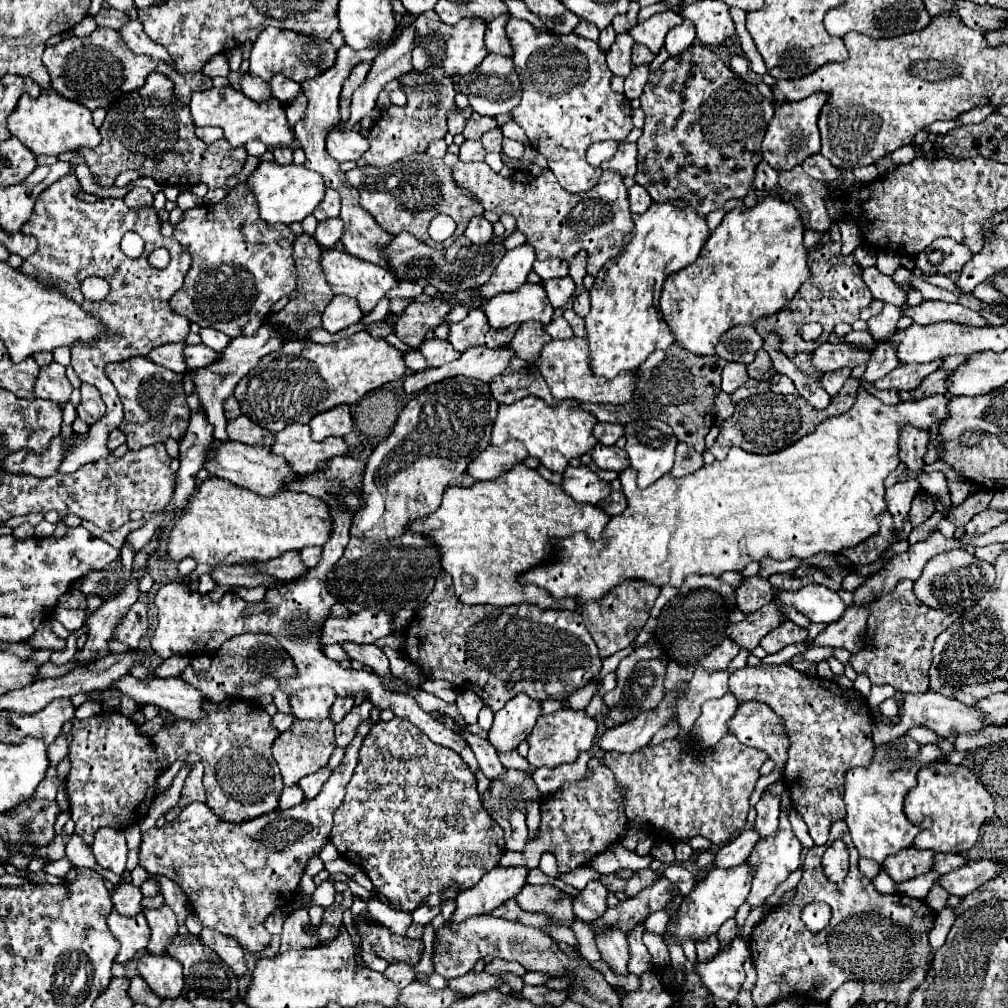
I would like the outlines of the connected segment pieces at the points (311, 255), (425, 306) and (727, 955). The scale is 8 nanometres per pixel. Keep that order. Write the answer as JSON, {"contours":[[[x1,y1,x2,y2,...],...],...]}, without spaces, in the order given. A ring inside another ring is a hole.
{"contours":[[[299,235,295,245,293,245,293,257,295,257,295,267,297,267,297,283,299,283,299,295,287,303,287,307,271,317,271,325,291,325,295,317,303,317,303,333,299,333,299,339,307,337,307,331,313,327,321,327,321,315,327,303,333,299,331,287,327,281,323,281,323,271,319,269,319,243,311,235]],[[433,297,425,303,411,303,405,313,397,315,397,323,393,325,393,329,403,343,417,349,425,341,425,335,443,323,449,311,451,305,441,297]],[[735,939,729,951,715,955,715,959,707,963,699,963,695,971,701,975,703,985,711,991,713,997,735,1001,737,993,745,981,743,963,751,957,749,945,745,939]]]}

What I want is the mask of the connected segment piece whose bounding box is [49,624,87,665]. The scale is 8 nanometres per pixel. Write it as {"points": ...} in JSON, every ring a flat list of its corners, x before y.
{"points":[[83,625,81,629,74,631,66,640,66,648,62,651,55,651,50,656,50,662,56,665,63,665,69,662,77,651,77,639,79,636,87,632,87,625]]}

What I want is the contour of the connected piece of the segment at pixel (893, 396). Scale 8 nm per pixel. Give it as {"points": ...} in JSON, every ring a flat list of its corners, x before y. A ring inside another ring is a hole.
{"points":[[863,383,863,385,867,385,867,389,871,389,871,395,875,395,875,397,879,397,883,403,889,403,889,405,897,405,897,403,901,403,901,397,899,397,899,391,895,391,895,389,887,389,887,391,879,391,879,389,875,389,871,383]]}

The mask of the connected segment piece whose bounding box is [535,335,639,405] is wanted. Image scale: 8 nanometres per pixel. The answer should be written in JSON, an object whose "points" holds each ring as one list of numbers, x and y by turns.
{"points":[[587,335,583,338,573,337,573,339,549,341,543,347,543,353,541,353,541,357,535,365,541,371,543,379,547,381,547,385,549,385,555,399,577,399,581,403,610,403,614,405,627,403,633,397,639,369,637,367,632,371,621,371,611,381,596,376,589,367,589,341,587,341]]}

